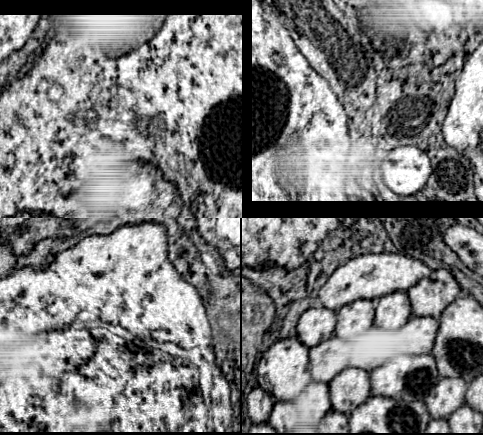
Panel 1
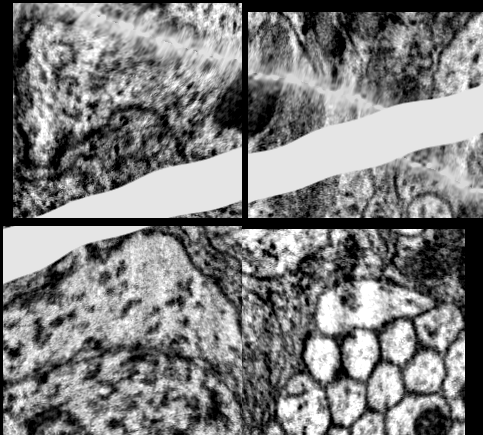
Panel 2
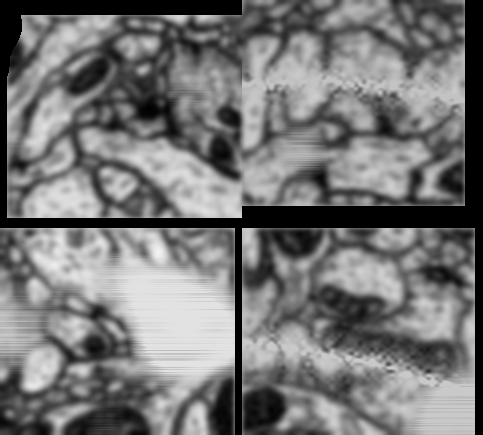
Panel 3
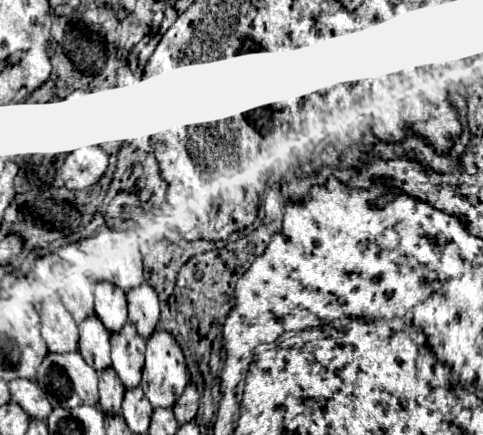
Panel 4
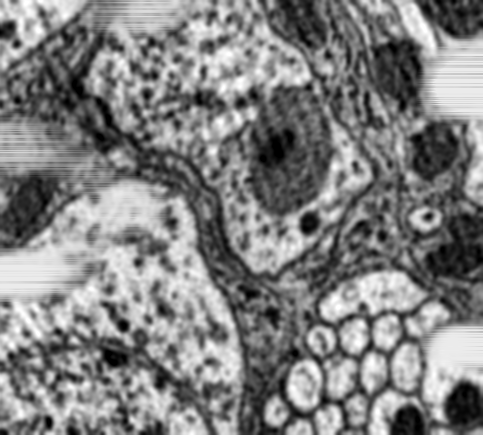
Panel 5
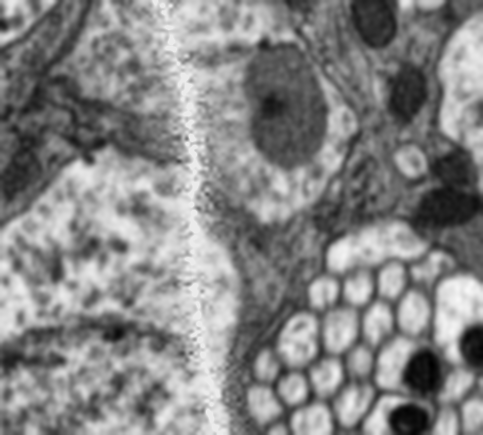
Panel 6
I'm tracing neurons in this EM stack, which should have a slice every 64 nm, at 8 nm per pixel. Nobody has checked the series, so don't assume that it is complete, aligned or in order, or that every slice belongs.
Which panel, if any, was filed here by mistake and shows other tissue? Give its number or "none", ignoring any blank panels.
3

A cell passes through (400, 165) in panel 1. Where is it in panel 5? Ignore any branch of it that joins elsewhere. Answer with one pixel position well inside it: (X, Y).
(425, 219)

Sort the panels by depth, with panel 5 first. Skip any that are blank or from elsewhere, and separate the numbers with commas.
5, 6, 4, 2, 1

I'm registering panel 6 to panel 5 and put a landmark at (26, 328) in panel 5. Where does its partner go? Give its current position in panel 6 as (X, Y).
(22, 311)

